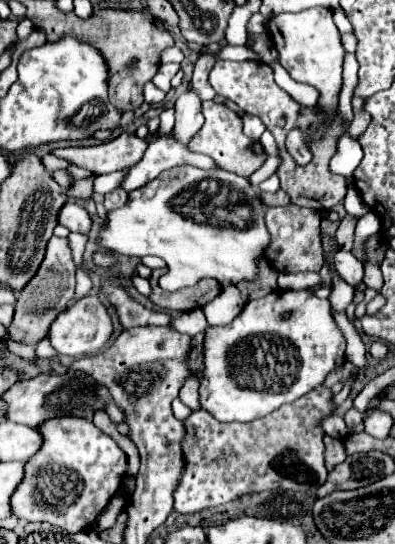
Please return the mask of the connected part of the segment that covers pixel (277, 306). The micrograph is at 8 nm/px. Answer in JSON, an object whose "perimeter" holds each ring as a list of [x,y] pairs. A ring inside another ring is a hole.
{"perimeter":[[[311,289],[303,291],[273,291],[253,299],[225,327],[205,331],[203,339],[203,379],[199,385],[201,409],[207,409],[217,421],[255,421],[281,405],[291,403],[311,389],[319,387],[329,371],[343,359],[345,337],[331,315],[327,299],[319,299]]]}

